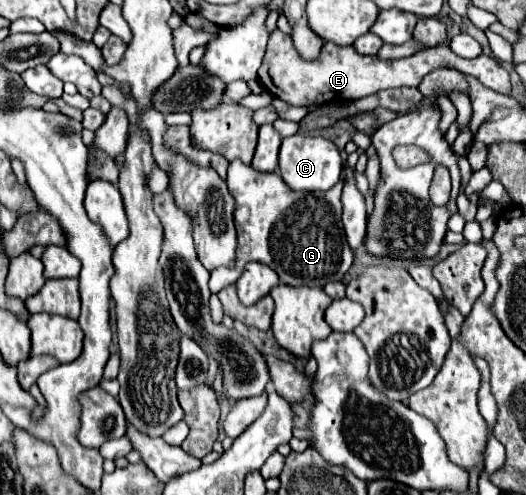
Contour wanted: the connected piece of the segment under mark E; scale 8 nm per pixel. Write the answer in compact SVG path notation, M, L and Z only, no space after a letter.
M274 31L268 39L268 49L262 61L262 67L258 71L258 77L266 91L276 95L278 99L292 103L292 105L324 105L332 101L356 101L360 97L378 93L382 89L394 89L394 87L418 87L424 75L428 75L434 69L456 69L464 75L476 77L484 87L510 95L510 75L508 71L488 55L480 55L476 59L464 59L458 57L448 45L438 45L432 49L424 49L412 57L396 59L396 61L380 61L376 55L360 55L354 51L352 45L336 47L334 43L324 43L320 59L308 63L304 59L298 59L296 49L292 47L290 35L284 35L282 31Z

